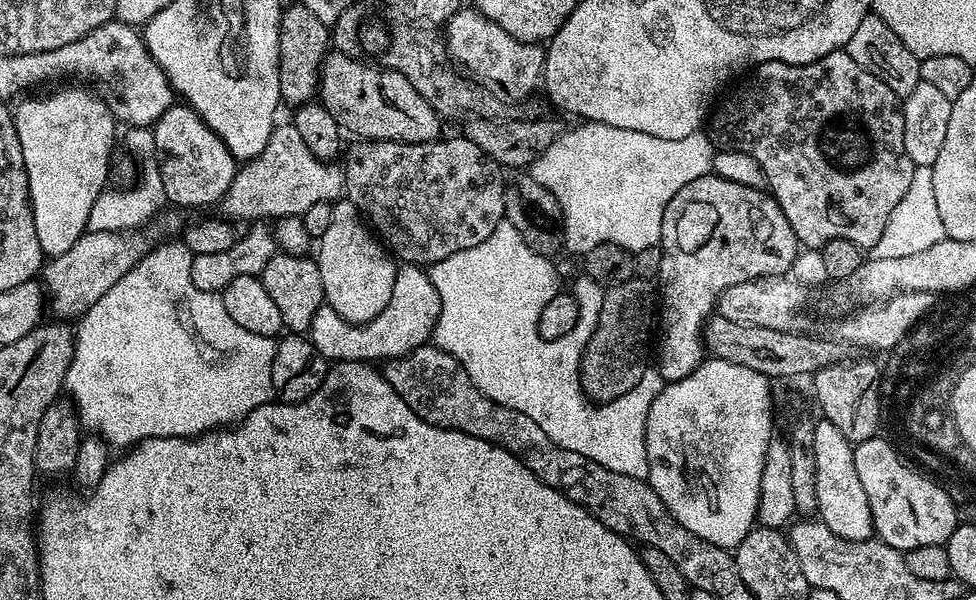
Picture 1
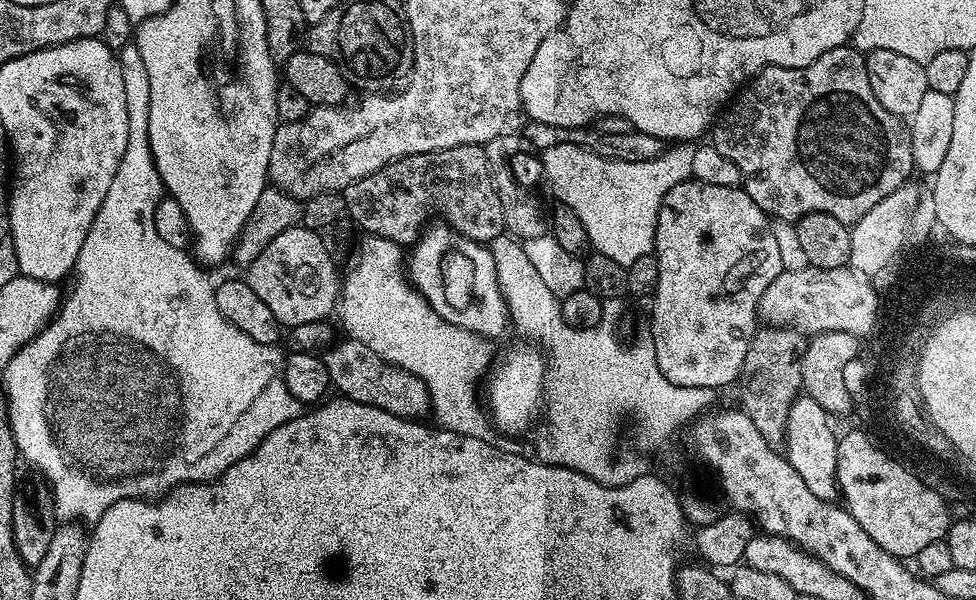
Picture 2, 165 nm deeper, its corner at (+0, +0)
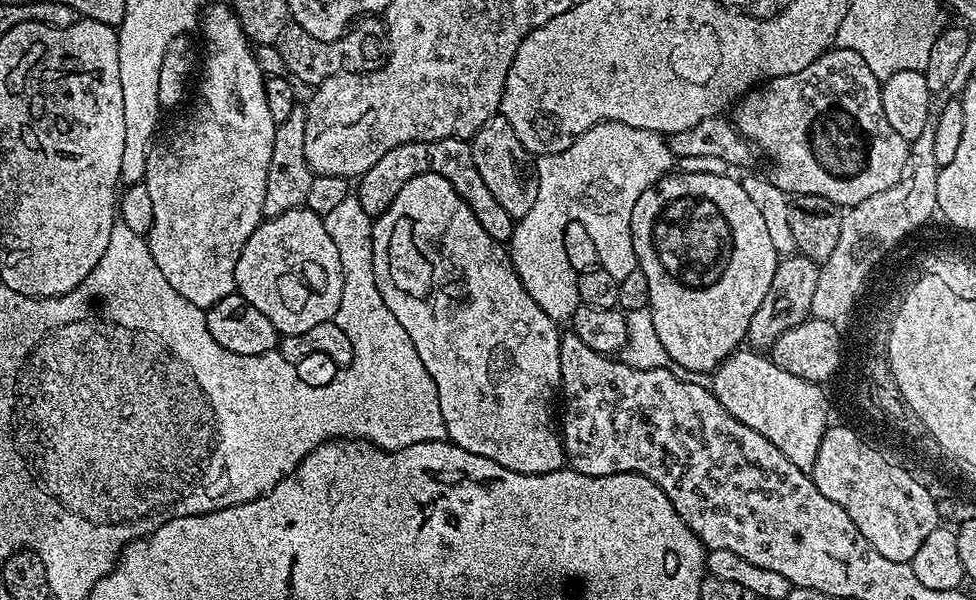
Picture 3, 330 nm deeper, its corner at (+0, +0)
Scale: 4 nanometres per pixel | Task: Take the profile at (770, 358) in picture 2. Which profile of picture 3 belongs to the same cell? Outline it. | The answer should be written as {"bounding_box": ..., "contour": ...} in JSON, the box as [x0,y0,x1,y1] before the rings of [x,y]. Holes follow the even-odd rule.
{"bounding_box":[746,254,820,350],"contour":[[[799,254],[783,257],[774,270],[774,282],[770,282],[770,290],[766,290],[766,298],[762,298],[762,306],[754,310],[754,318],[750,318],[750,326],[746,344],[752,350],[768,350],[786,330],[798,326],[809,319],[814,302],[814,286],[818,286],[820,264],[817,261]]]}

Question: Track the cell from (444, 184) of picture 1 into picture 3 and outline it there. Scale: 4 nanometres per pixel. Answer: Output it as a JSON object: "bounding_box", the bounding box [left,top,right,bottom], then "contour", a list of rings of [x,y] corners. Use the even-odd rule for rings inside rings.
{"bounding_box":[354,138,514,245],"contour":[[[442,138],[406,142],[402,146],[394,146],[394,150],[382,154],[382,158],[378,158],[378,162],[374,162],[374,166],[370,166],[370,170],[366,170],[364,175],[359,177],[357,184],[360,185],[357,188],[355,185],[354,195],[358,198],[362,210],[366,210],[368,216],[375,218],[388,209],[394,198],[398,198],[398,190],[402,190],[402,186],[406,186],[410,178],[420,176],[424,172],[433,172],[446,178],[446,182],[450,182],[450,186],[458,190],[462,202],[466,202],[466,206],[474,210],[474,218],[482,222],[482,230],[486,230],[490,238],[503,245],[511,241],[514,222],[510,214],[506,214],[506,209],[494,199],[494,194],[490,194],[486,182],[482,182],[482,174],[478,174],[478,166],[474,166],[471,143],[467,140]]]}

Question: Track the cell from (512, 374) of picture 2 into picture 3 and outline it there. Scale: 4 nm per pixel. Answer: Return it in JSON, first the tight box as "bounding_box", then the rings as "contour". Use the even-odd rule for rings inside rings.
{"bounding_box":[372,172,565,474],"contour":[[[424,172],[420,176],[410,178],[402,190],[398,190],[398,198],[390,202],[388,209],[375,217],[372,226],[372,249],[374,250],[374,282],[378,286],[378,294],[382,294],[382,302],[386,302],[386,310],[398,318],[402,330],[410,334],[410,342],[414,342],[414,350],[418,350],[418,358],[422,358],[422,366],[426,366],[426,374],[434,382],[434,390],[438,390],[438,406],[442,410],[442,422],[446,422],[448,439],[453,444],[462,446],[462,450],[470,450],[470,454],[482,454],[482,458],[490,458],[490,462],[498,462],[498,466],[506,466],[506,470],[514,470],[518,474],[550,474],[554,470],[565,467],[564,442],[561,433],[552,425],[552,399],[557,399],[560,382],[560,338],[561,329],[556,329],[554,321],[548,317],[548,308],[538,306],[538,302],[529,294],[525,281],[514,270],[512,257],[505,245],[498,243],[486,230],[482,230],[482,222],[474,218],[474,210],[462,202],[458,190],[433,172]]]}

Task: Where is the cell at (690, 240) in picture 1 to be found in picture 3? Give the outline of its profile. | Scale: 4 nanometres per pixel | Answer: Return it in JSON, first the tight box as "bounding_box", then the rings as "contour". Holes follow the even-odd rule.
{"bounding_box":[630,170,778,373],"contour":[[[673,170],[664,176],[657,184],[651,184],[646,190],[642,190],[642,198],[634,202],[634,214],[630,214],[630,234],[634,242],[634,254],[638,269],[646,274],[649,287],[648,308],[654,318],[654,330],[666,346],[666,354],[670,354],[672,364],[685,373],[693,372],[713,373],[726,357],[732,355],[745,343],[750,318],[754,318],[754,310],[762,306],[762,298],[766,298],[766,290],[770,290],[770,282],[774,282],[774,270],[778,263],[778,253],[774,250],[774,241],[766,231],[766,222],[762,219],[762,213],[754,206],[754,201],[747,196],[746,190],[742,190],[739,179],[729,174],[694,174],[693,172],[681,172]]]}

